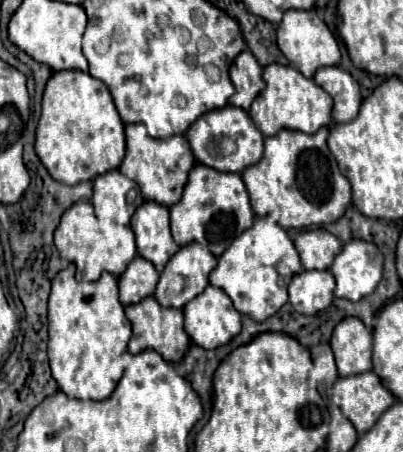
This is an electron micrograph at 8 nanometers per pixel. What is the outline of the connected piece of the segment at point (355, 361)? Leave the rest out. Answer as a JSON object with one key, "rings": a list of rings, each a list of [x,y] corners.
{"rings":[[[344,319],[330,339],[340,377],[372,369],[372,333],[360,319]]]}

